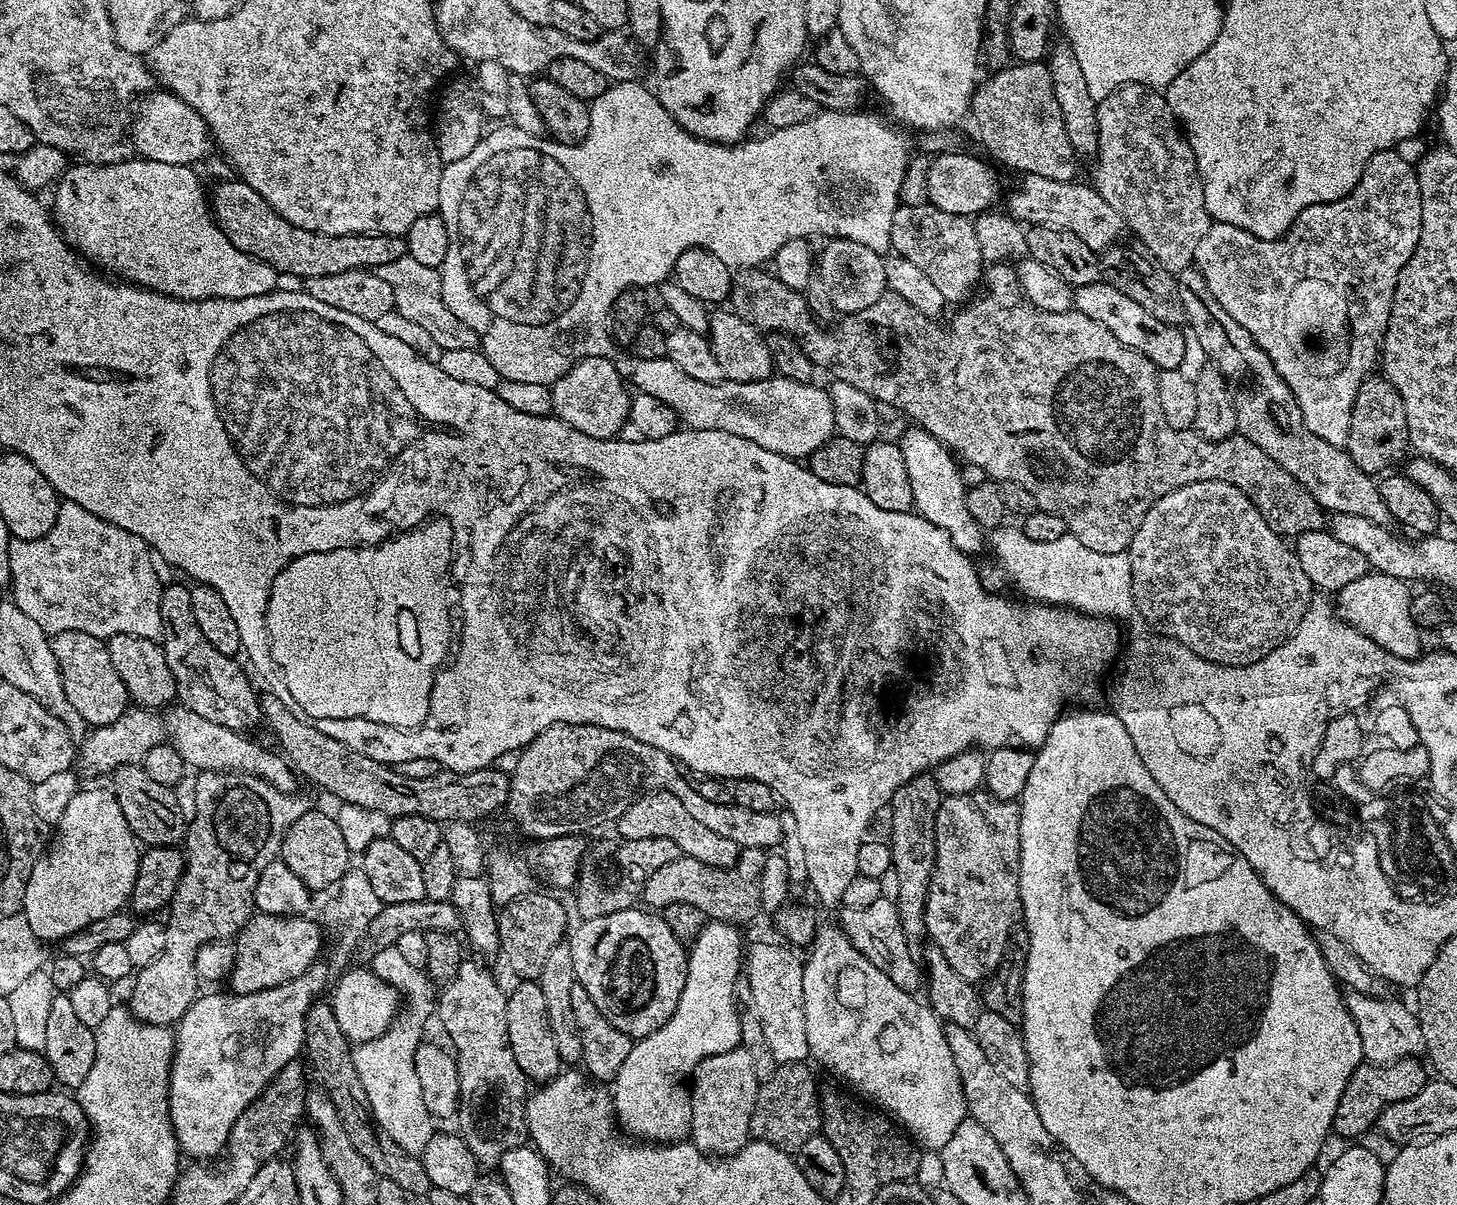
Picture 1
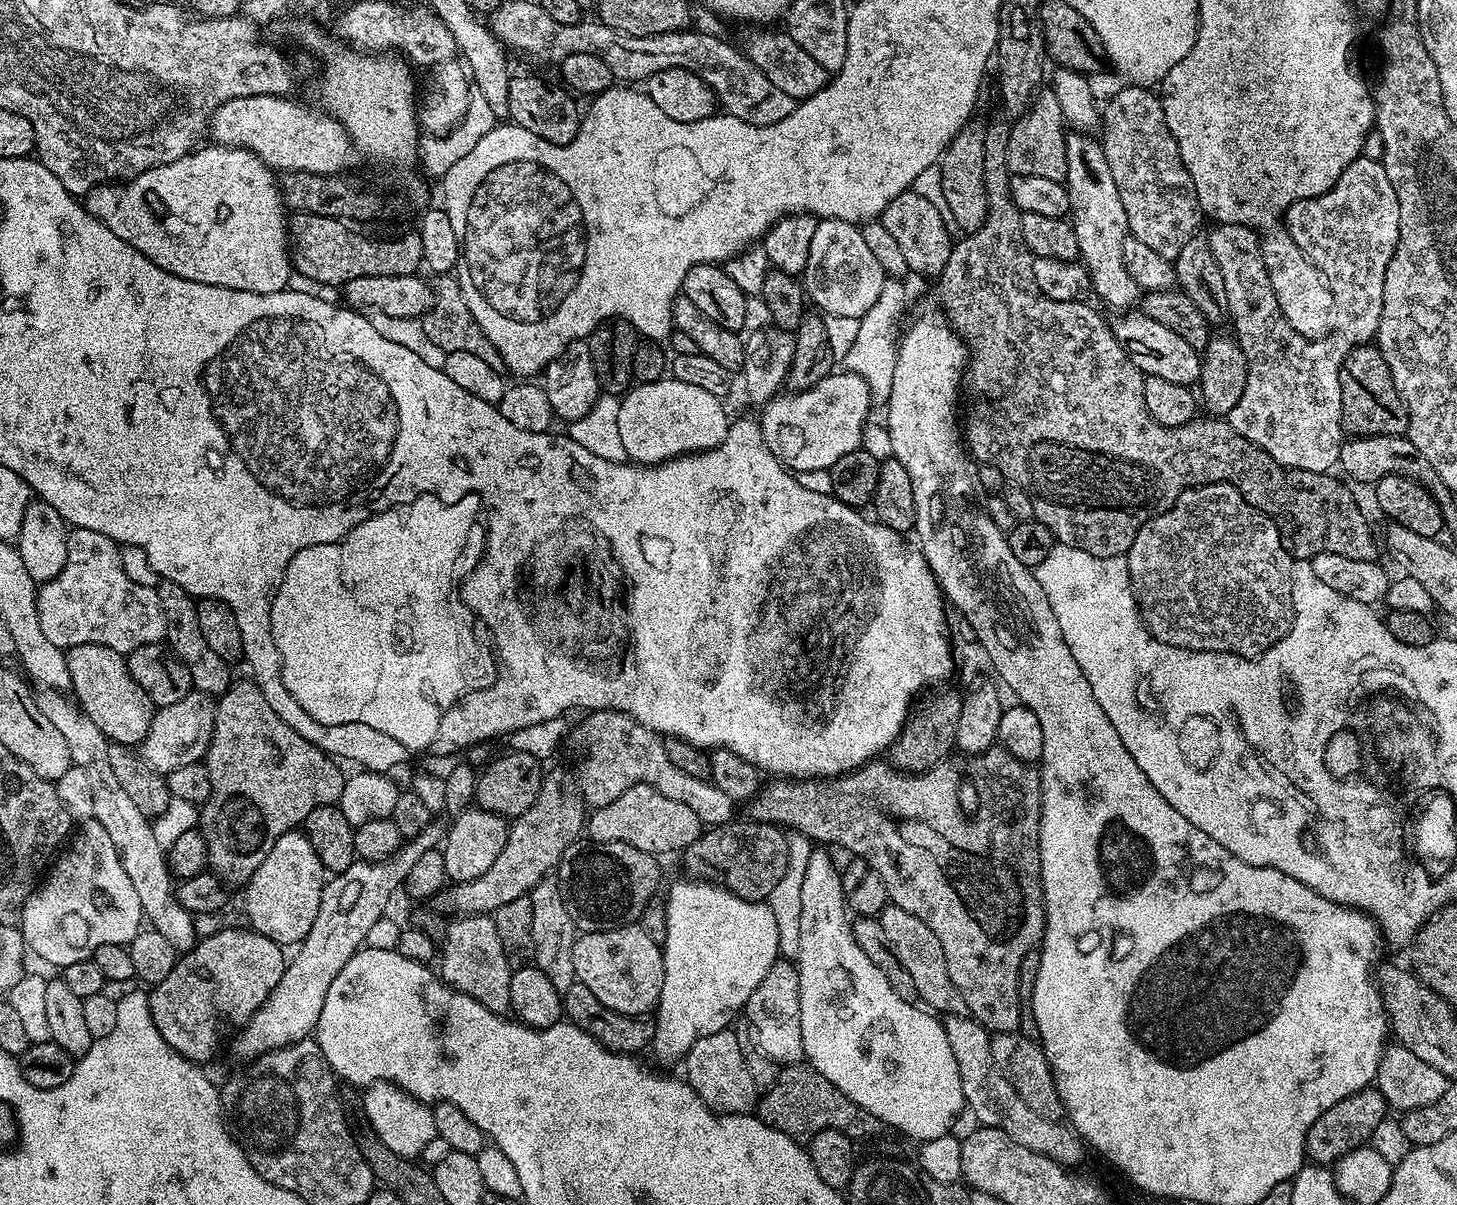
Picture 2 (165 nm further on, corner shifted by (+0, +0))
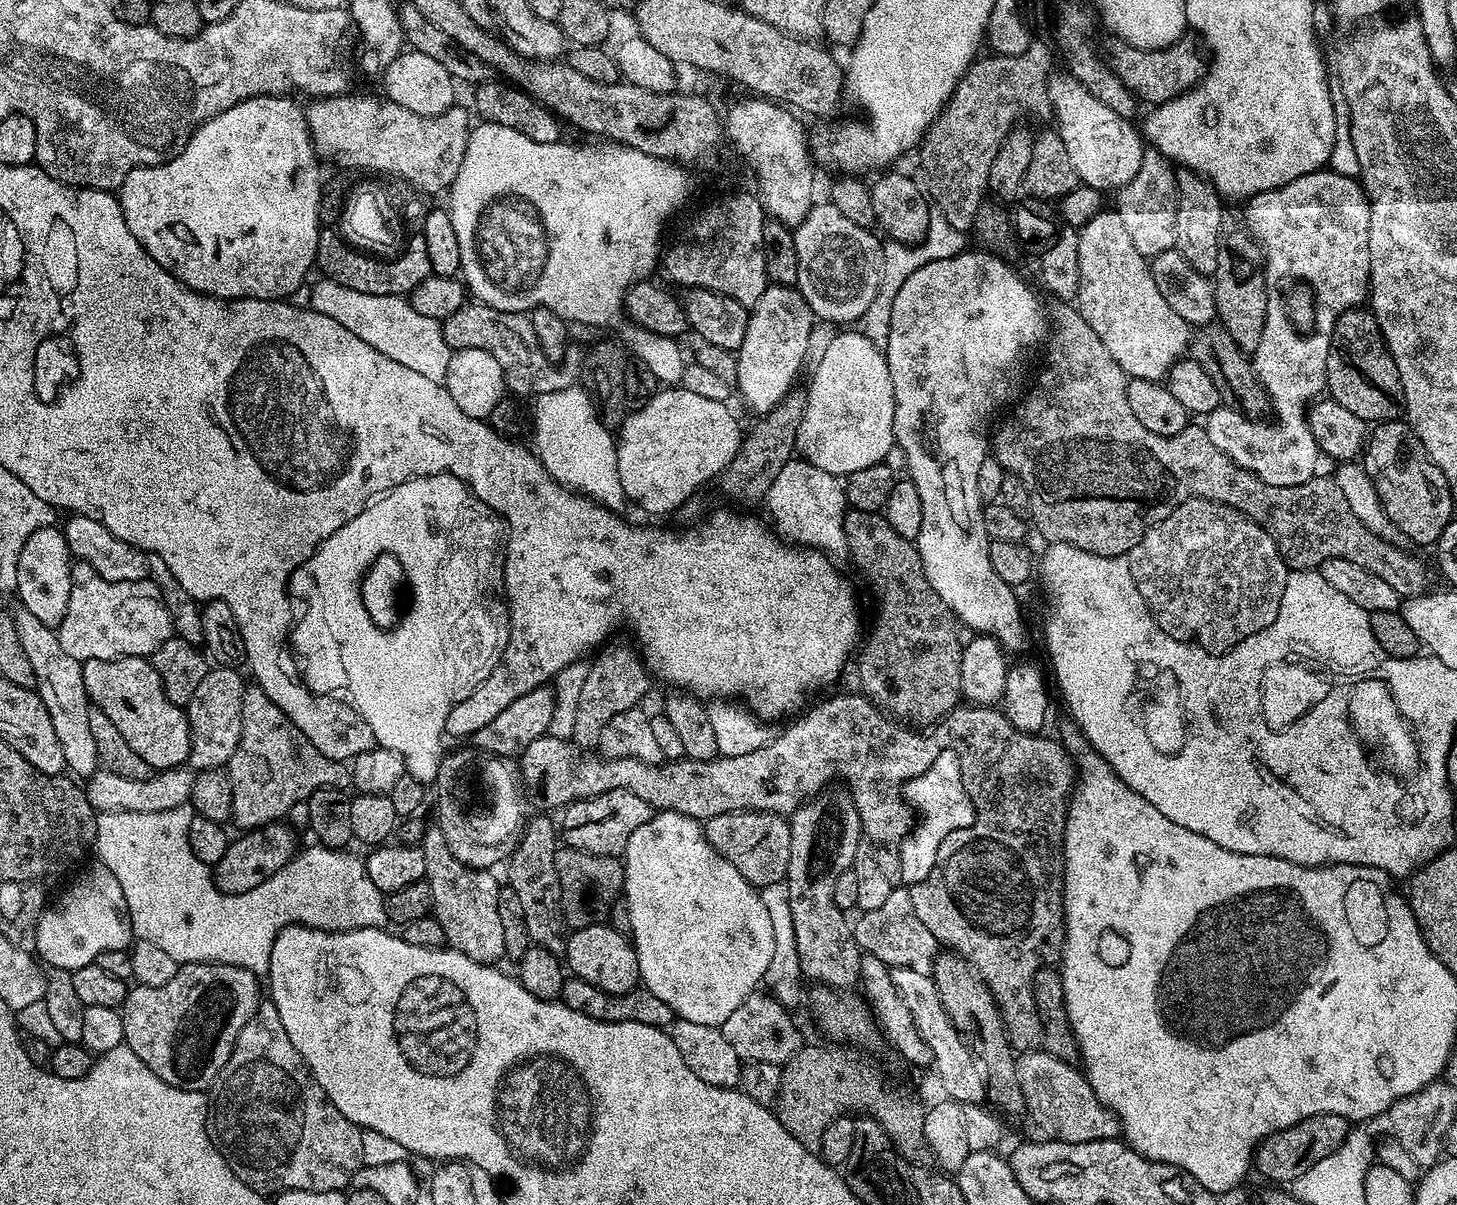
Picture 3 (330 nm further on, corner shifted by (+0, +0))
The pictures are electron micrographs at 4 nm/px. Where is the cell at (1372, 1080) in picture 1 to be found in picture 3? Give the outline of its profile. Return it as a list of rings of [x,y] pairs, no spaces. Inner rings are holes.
[[[1314,1114],[1310,1118],[1302,1118],[1302,1122],[1281,1132],[1270,1134],[1256,1145],[1254,1153],[1256,1168],[1268,1179],[1268,1182],[1275,1182],[1280,1186],[1287,1185],[1310,1166],[1322,1162],[1326,1154],[1338,1150],[1338,1146],[1344,1144],[1349,1131],[1350,1122],[1346,1117],[1338,1114]]]

